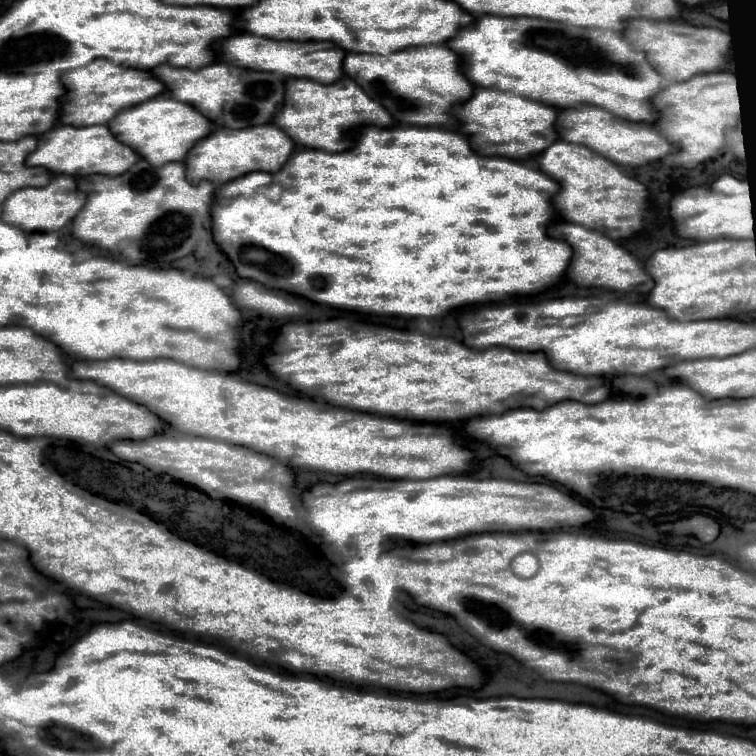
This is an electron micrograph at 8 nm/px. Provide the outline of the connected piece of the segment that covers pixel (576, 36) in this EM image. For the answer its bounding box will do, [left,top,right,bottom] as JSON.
[447,16,661,120]

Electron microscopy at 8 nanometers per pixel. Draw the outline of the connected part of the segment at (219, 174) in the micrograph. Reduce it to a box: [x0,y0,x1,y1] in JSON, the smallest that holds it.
[185,124,293,186]

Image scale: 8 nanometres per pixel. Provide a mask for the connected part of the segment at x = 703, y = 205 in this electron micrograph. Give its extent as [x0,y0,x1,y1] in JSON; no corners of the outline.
[669,174,755,240]

